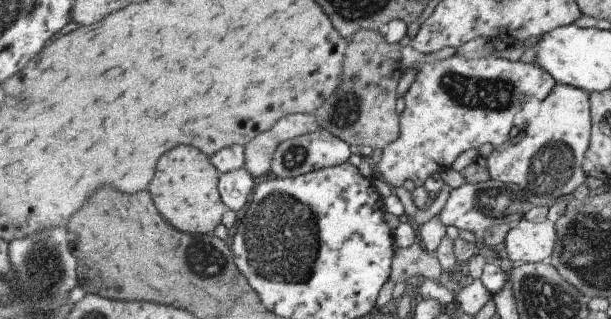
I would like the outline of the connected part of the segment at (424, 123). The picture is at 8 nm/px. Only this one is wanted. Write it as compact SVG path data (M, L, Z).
M509 46L497 48L488 56L465 59L451 55L447 59L435 62L415 64L415 80L404 97L404 110L401 113L401 134L396 141L387 144L378 162L381 176L385 178L391 189L403 186L405 182L413 182L423 186L425 180L437 172L453 168L465 152L471 148L485 148L485 144L499 147L515 140L517 132L513 126L513 115L519 112L526 100L543 100L556 82L548 72L535 63L519 62L515 54L511 54Z

